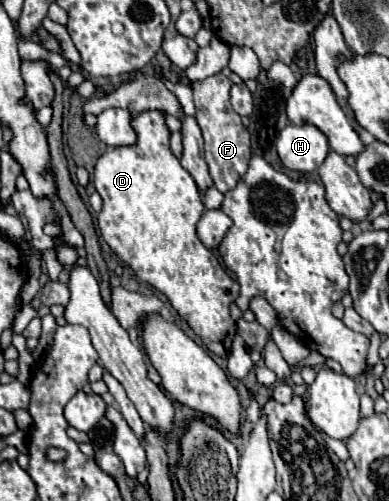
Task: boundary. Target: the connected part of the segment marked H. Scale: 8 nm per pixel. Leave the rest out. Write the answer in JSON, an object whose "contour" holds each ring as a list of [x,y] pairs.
{"contour":[[[290,123],[280,131],[276,149],[278,149],[280,161],[288,169],[310,173],[324,163],[330,151],[330,145],[324,133],[320,133],[320,129],[316,129],[314,125]]]}

